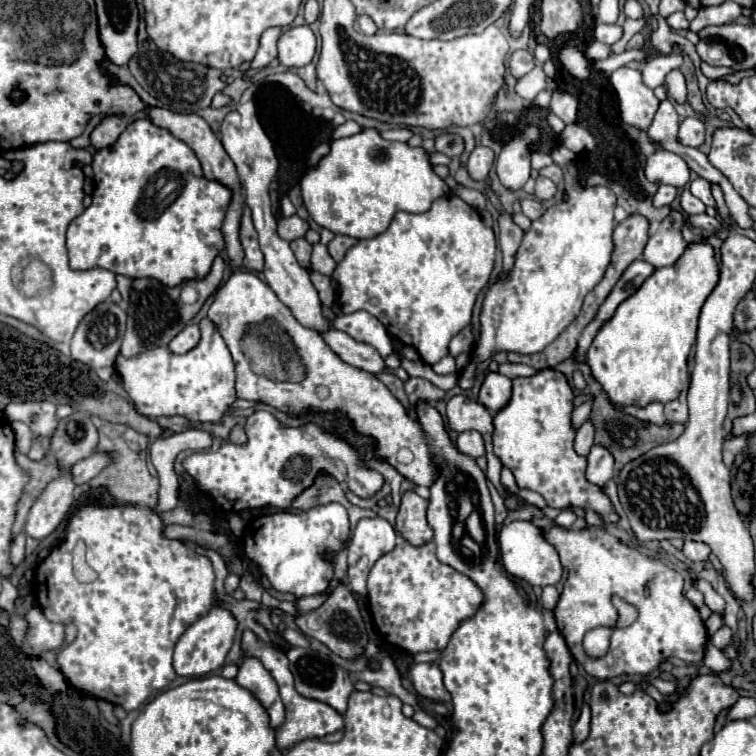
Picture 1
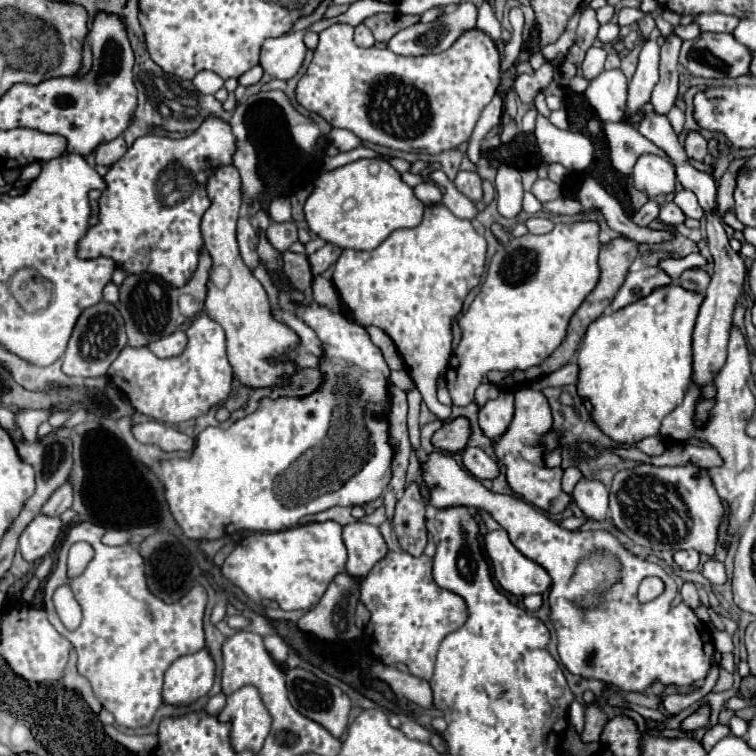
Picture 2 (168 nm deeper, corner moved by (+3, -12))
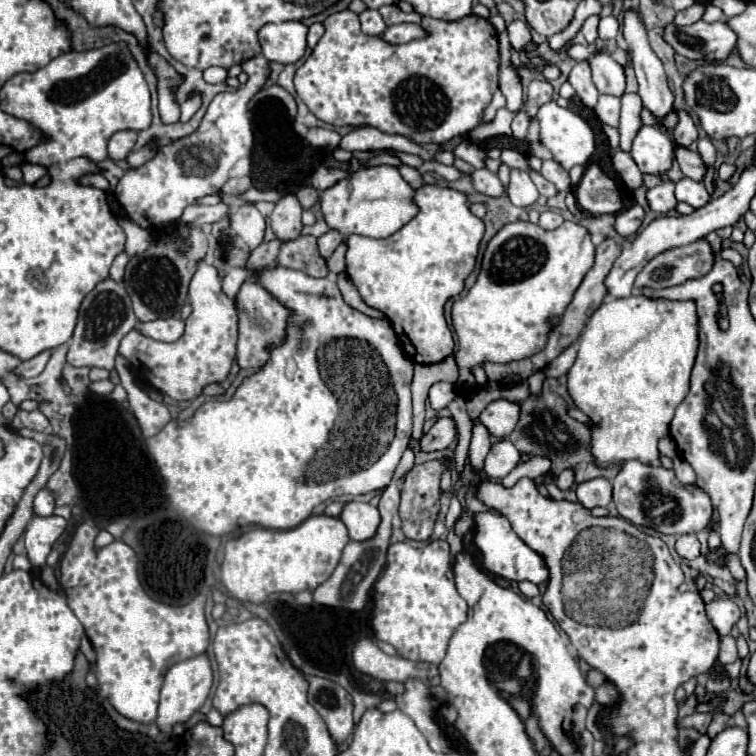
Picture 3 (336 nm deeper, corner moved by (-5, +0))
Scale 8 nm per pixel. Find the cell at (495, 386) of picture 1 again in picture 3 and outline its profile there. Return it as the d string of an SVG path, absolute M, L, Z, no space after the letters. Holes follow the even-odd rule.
M495 400L481 412L479 420L491 436L505 438L513 432L517 424L517 404L507 400Z

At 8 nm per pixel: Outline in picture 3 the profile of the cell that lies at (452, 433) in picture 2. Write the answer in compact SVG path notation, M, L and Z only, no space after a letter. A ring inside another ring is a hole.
M439 418L433 428L423 434L423 438L419 440L419 446L423 452L435 452L435 450L445 450L453 444L453 440L457 438L457 428L455 422L451 418Z

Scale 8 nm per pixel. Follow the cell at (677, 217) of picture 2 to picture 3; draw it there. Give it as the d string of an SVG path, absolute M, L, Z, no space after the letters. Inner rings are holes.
M661 182L659 186L649 188L647 190L649 208L655 210L655 212L659 212L659 214L671 212L675 208L675 204L677 204L677 198L673 196L673 188L675 188L673 182Z

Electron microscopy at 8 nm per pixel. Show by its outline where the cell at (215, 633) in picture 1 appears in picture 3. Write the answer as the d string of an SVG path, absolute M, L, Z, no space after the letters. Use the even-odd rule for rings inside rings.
M205 654L177 662L173 664L173 668L169 668L161 688L161 700L159 700L159 712L157 712L157 726L159 726L159 732L163 734L163 740L169 740L175 724L187 722L203 706L203 702L209 696L211 684L213 684L213 670Z

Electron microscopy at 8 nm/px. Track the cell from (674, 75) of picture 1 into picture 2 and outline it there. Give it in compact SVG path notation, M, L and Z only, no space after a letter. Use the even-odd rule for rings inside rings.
M673 106L671 110L669 110L669 114L667 114L667 118L669 118L669 122L671 122L671 126L673 126L673 130L679 134L681 130L683 130L683 112L677 108L677 106Z

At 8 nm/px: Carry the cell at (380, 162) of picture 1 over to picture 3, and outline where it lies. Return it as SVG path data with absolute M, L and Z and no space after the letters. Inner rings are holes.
M351 160L351 172L353 176L349 180L339 180L321 194L321 210L329 228L345 236L361 234L369 238L387 238L417 214L417 206L413 204L413 188L401 178L397 168L365 168L361 162Z

